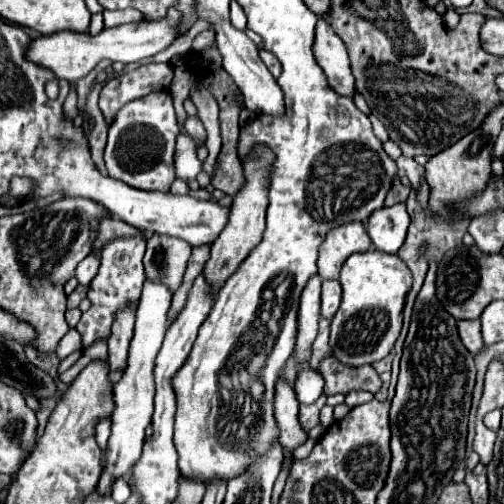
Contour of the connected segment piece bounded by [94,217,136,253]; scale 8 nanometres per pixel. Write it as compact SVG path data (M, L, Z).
M106 217L106 219L102 219L102 223L100 223L98 239L96 239L96 243L94 243L94 253L100 253L100 247L102 247L104 241L110 241L110 239L114 239L114 237L130 237L130 235L134 235L134 233L136 233L134 227L122 227L122 221Z

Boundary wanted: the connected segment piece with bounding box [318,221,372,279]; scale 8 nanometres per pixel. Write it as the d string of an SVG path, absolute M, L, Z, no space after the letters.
M350 221L346 225L330 229L318 255L318 275L322 279L338 279L342 263L352 253L362 253L372 249L372 241L366 233L364 223Z

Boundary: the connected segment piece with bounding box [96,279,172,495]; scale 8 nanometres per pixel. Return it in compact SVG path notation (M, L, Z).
M146 279L146 285L142 289L142 297L138 301L138 313L136 313L136 327L134 337L130 341L128 359L124 367L122 379L114 385L114 403L116 409L112 413L112 435L108 441L108 451L104 455L104 471L98 481L98 493L108 495L112 491L112 481L118 475L130 473L136 461L142 453L144 443L144 429L150 425L152 419L152 407L154 407L154 359L162 347L164 333L168 329L168 309L172 301L172 291L168 285L160 281Z

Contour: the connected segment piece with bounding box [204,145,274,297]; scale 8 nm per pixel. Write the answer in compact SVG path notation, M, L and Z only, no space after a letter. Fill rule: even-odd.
M258 145L258 149L254 149L250 161L242 161L246 183L240 189L240 193L234 197L234 203L230 207L228 225L224 227L218 241L212 245L212 255L210 255L210 259L206 261L206 267L204 267L204 279L210 285L210 291L212 291L214 297L218 295L218 291L222 289L226 279L240 267L240 263L250 255L250 251L262 239L264 217L266 217L266 207L268 207L266 185L268 185L268 173L270 173L272 161L274 161L274 153L270 153L270 149L264 147L264 145Z

